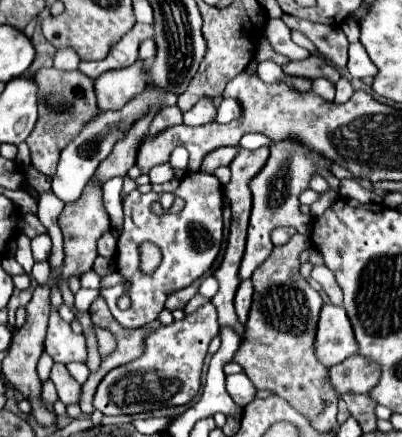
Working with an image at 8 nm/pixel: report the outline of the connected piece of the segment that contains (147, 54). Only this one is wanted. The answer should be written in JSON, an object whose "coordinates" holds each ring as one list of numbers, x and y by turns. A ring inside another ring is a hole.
{"coordinates":[[153,38,141,42,141,46,139,46,139,58,145,60,145,62,151,62,155,58,155,42,153,42]]}

